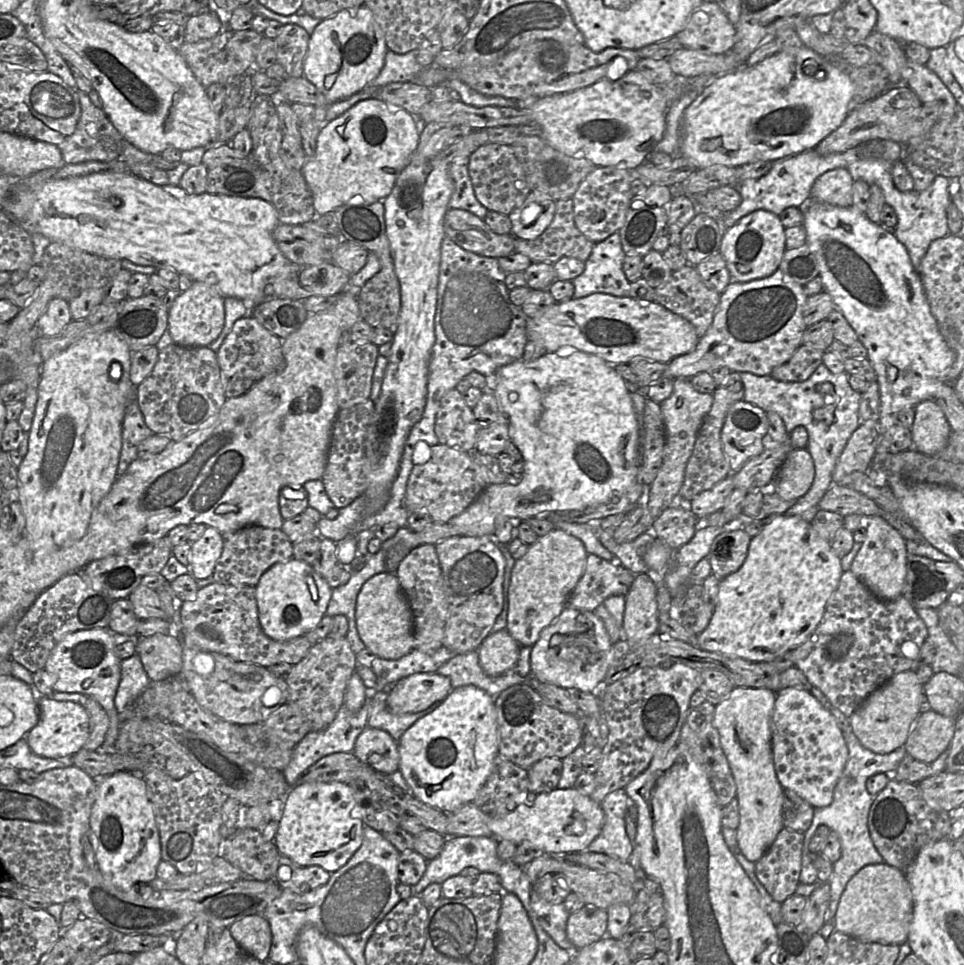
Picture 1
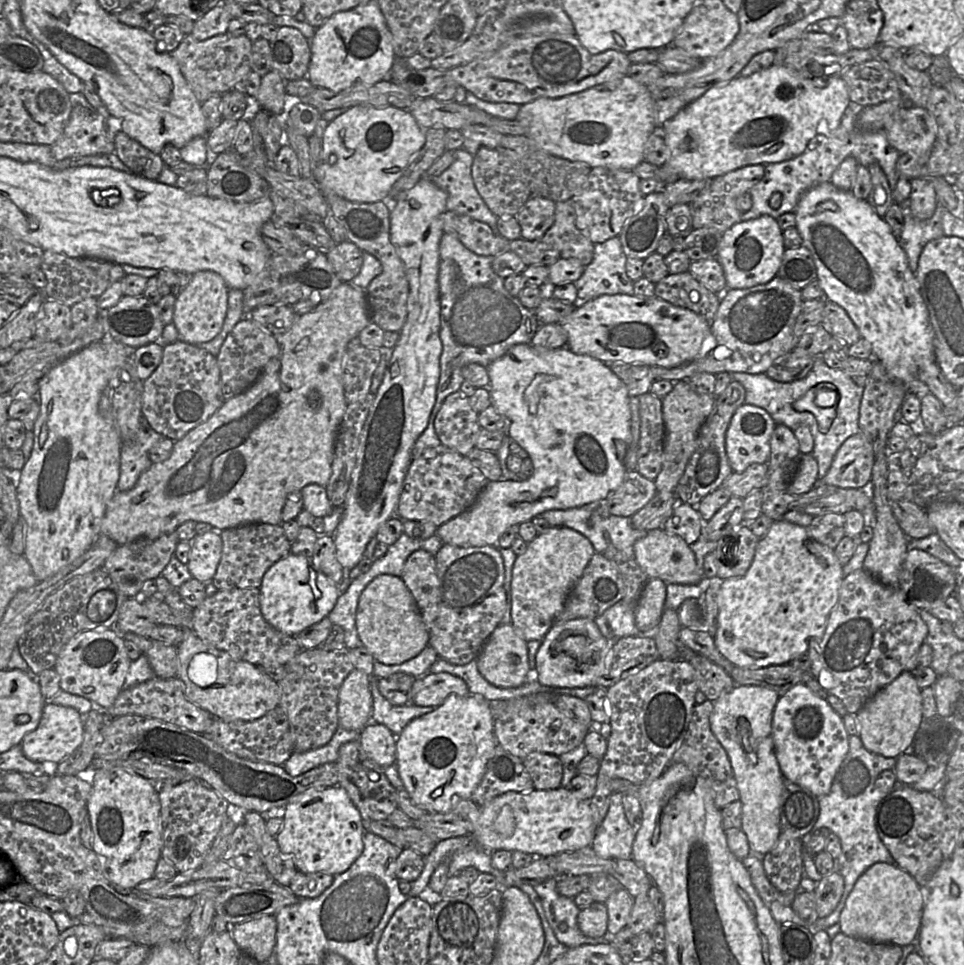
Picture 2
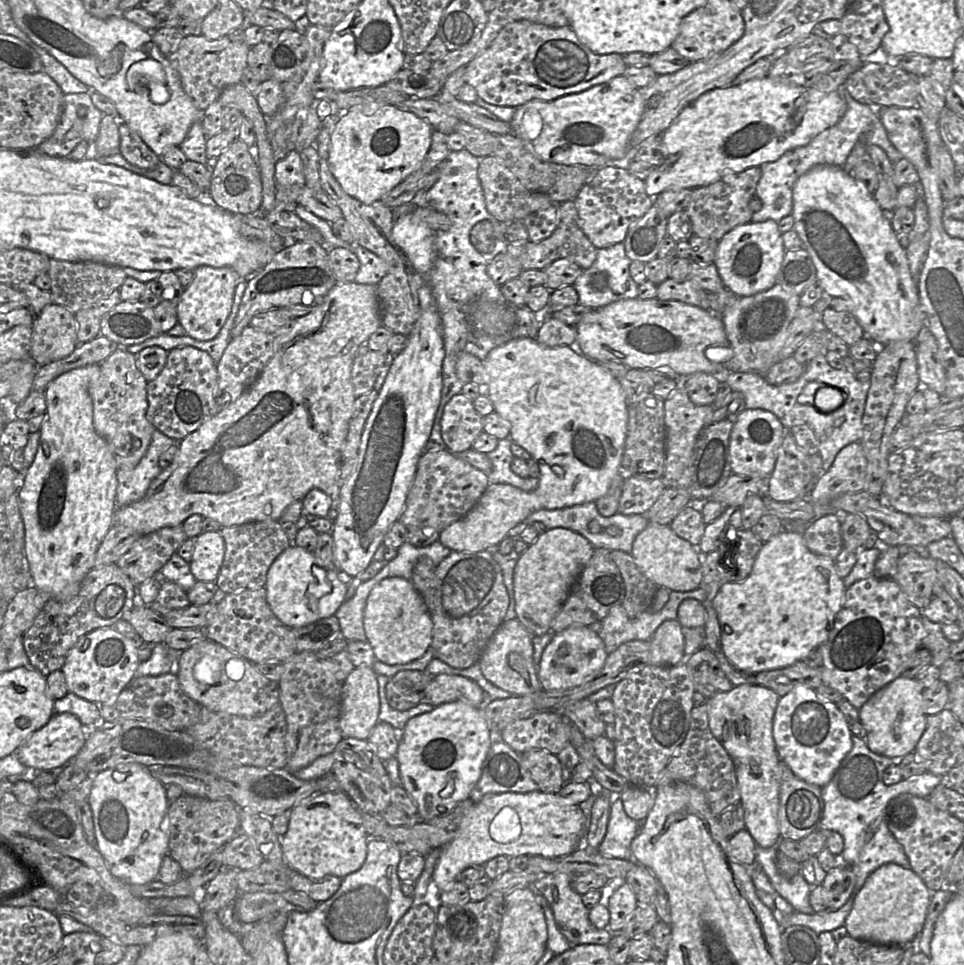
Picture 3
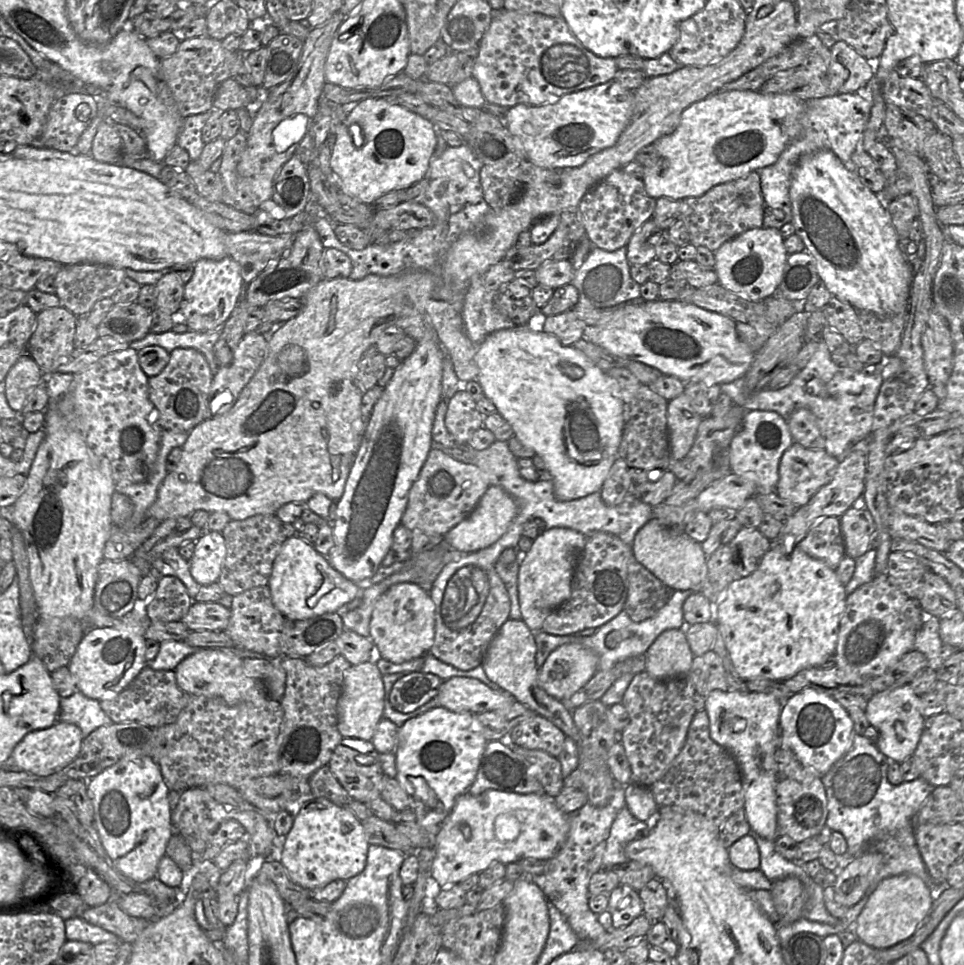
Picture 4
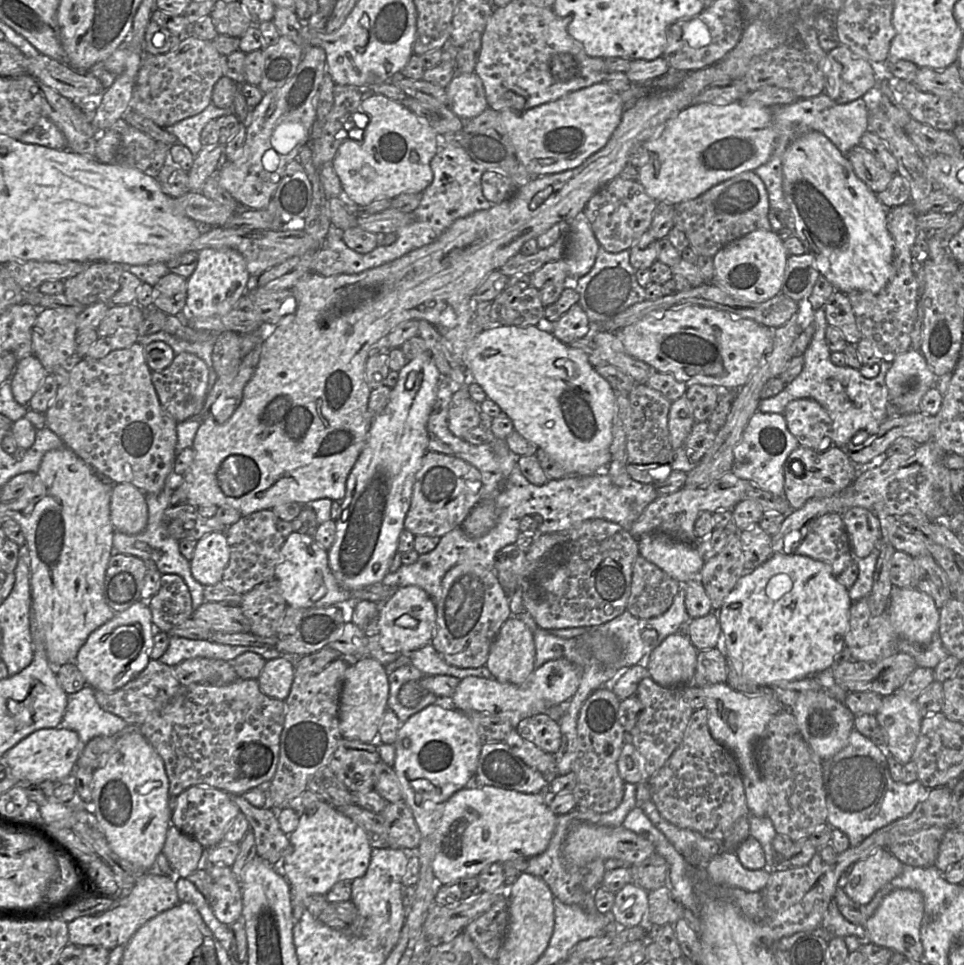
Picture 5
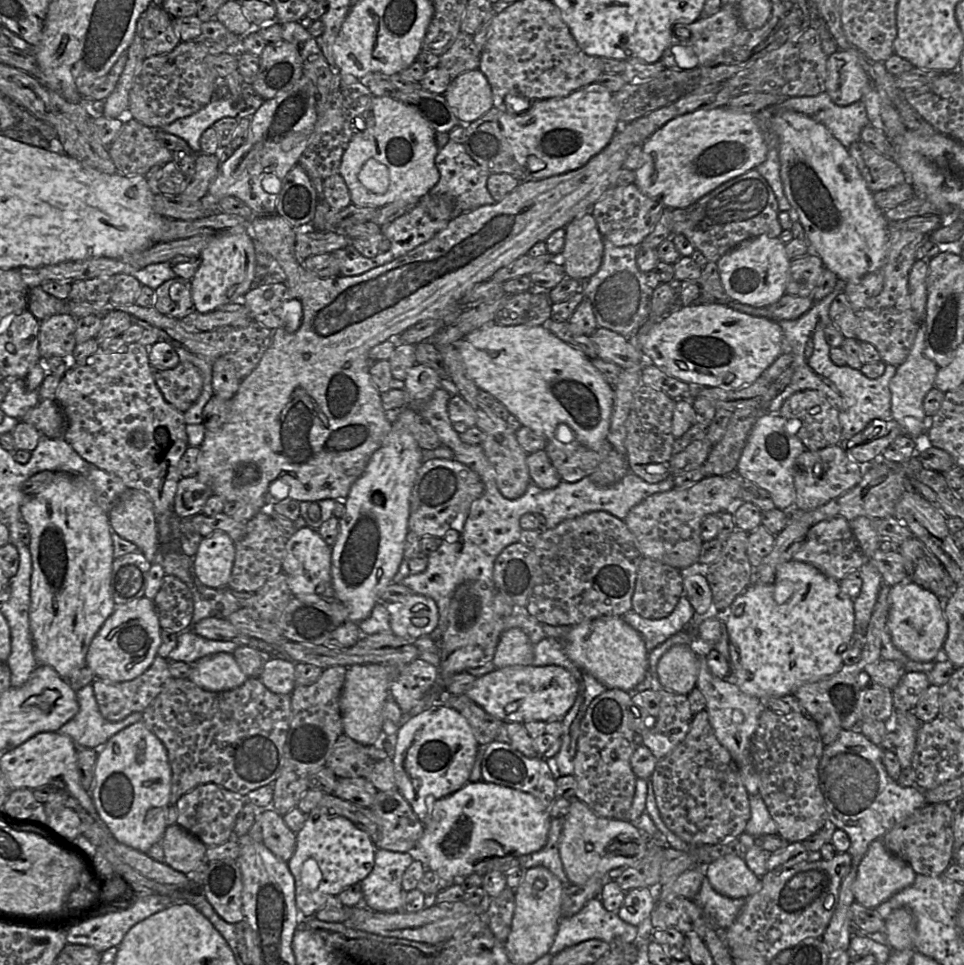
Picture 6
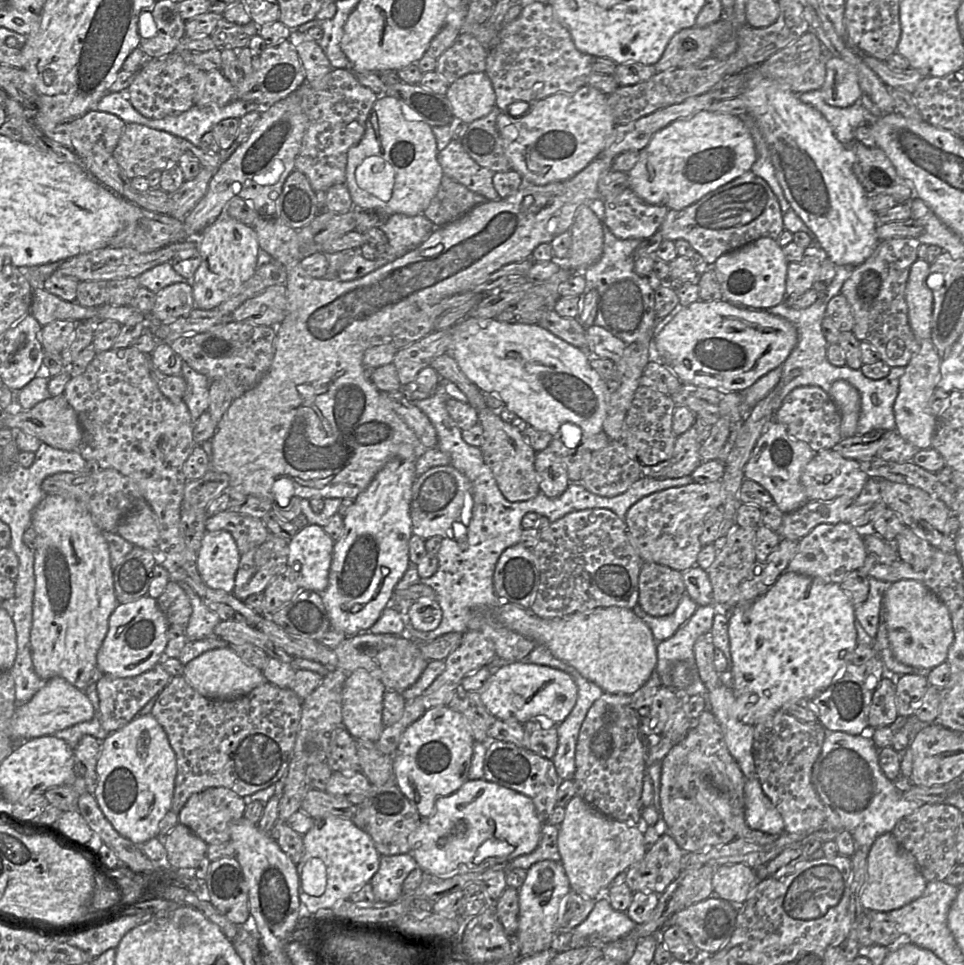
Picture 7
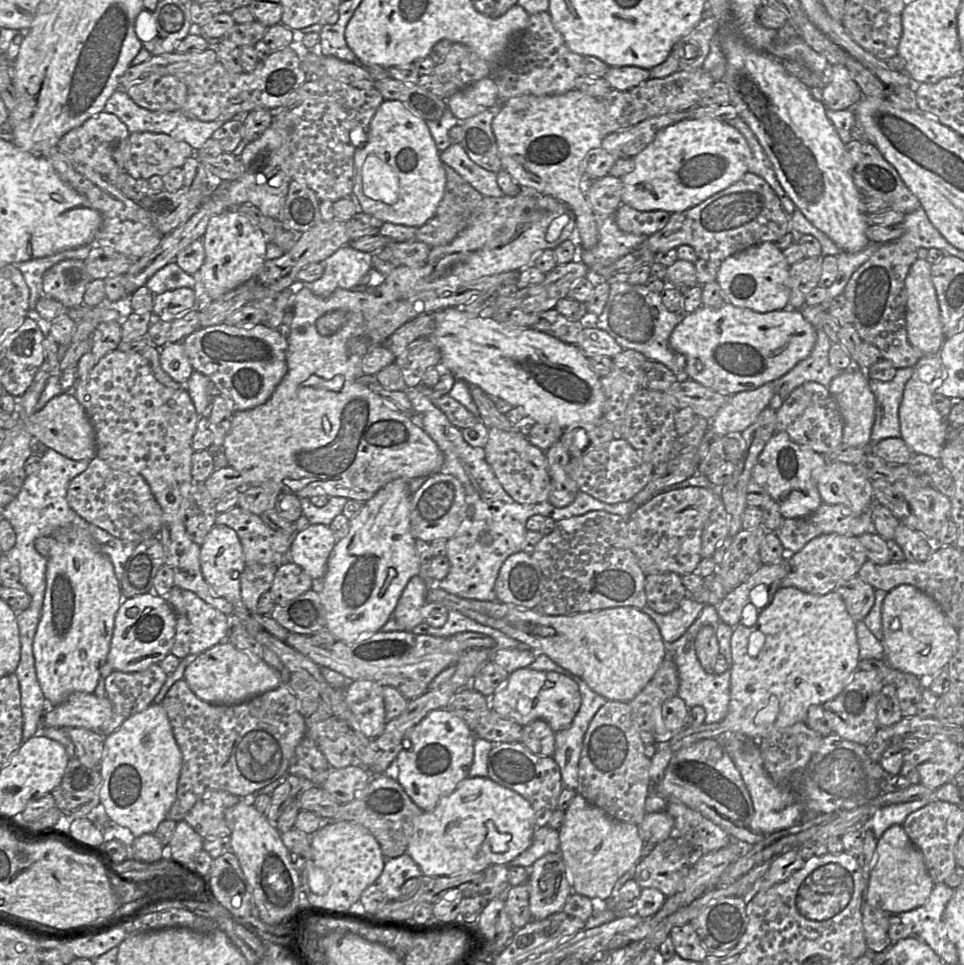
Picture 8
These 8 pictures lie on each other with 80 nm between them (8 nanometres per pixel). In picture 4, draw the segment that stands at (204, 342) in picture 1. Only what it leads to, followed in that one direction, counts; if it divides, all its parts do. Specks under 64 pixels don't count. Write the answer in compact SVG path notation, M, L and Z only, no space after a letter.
M231 257L221 260L199 259L194 264L193 276L184 286L184 295L180 304L179 318L196 332L214 330L230 317L240 301L244 281L240 274L239 264Z

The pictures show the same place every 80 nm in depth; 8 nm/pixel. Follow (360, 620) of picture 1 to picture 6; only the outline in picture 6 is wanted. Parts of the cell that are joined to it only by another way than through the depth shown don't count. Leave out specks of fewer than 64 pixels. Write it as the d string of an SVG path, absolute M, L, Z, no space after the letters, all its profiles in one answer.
M412 593L399 602L386 602L390 615L390 631L404 639L429 635L438 624L439 612L435 601Z

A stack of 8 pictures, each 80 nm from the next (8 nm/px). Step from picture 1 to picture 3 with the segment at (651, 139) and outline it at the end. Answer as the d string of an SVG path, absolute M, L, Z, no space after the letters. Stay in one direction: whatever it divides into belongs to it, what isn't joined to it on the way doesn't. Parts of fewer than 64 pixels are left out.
M621 75L555 100L531 100L515 109L509 124L512 133L541 161L599 169L630 159L631 137L643 112L644 100L639 89Z

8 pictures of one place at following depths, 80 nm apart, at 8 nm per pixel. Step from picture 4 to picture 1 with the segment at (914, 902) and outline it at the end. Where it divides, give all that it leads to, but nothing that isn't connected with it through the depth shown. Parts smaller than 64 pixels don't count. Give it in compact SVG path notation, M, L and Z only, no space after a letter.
M880 863L864 866L849 880L832 923L838 932L864 942L901 945L907 942L913 915L913 894L905 872Z

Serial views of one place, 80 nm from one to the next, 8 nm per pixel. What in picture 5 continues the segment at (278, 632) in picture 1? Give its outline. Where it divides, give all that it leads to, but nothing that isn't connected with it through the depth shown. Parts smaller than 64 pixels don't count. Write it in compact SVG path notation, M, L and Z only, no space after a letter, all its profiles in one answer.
M292 532L281 547L275 567L275 579L288 606L297 608L319 608L341 605L342 608L352 606L358 601L377 602L390 598L387 585L376 583L355 590L343 587L335 578L328 562L328 551L305 533Z

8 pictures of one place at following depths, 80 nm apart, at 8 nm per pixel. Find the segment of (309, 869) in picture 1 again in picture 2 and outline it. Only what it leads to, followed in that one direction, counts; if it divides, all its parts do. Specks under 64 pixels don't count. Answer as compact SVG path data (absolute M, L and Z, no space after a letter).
M246 812L243 818L243 824L250 830L250 833L254 836L257 844L260 847L261 857L263 864L272 879L291 890L299 899L316 898L320 896L332 883L334 876L317 872L317 873L303 873L299 871L293 862L282 854L279 849L276 837L271 836L266 829L266 821L259 813Z

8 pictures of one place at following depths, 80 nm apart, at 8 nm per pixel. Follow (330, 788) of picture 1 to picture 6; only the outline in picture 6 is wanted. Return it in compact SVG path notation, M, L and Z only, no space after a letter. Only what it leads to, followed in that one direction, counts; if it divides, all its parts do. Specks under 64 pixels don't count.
M320 808L306 815L302 829L296 833L296 850L287 861L288 868L295 880L295 903L301 919L314 917L328 900L346 887L360 883L372 871L376 846L366 832L356 827L347 818Z

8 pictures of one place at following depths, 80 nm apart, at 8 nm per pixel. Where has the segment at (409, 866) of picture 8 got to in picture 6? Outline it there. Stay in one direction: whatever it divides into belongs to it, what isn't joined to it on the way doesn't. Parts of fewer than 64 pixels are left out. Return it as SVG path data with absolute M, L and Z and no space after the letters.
M376 849L373 869L360 881L362 904L381 913L403 910L402 877L415 858L415 853Z

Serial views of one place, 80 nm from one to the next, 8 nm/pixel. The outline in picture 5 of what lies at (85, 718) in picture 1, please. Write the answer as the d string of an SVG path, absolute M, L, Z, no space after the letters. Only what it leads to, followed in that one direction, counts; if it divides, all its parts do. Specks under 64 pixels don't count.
M62 727L40 729L21 740L6 752L3 762L11 769L20 784L37 785L50 796L53 785L71 780L84 743L78 734Z

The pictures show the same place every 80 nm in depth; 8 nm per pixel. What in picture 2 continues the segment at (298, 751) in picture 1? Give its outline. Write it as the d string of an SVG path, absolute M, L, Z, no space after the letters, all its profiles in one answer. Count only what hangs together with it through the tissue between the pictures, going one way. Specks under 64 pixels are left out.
M338 726L326 745L306 752L294 751L282 766L289 775L296 777L325 763L336 762L340 747L346 742L357 740L360 732Z

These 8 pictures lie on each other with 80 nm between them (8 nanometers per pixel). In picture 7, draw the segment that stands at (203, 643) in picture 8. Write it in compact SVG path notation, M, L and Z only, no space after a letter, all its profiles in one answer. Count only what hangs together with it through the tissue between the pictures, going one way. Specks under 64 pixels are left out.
M177 582L189 598L192 613L185 627L187 641L203 640L214 636L214 628L221 621L184 582Z

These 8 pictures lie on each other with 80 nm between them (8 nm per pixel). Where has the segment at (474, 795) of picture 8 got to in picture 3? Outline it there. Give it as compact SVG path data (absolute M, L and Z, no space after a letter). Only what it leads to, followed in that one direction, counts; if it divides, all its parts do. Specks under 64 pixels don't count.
M539 790L527 793L504 792L487 794L477 803L469 806L455 837L441 849L434 868L432 881L440 890L449 887L462 871L470 867L483 867L489 860L500 855L509 858L517 856L542 856L553 858L572 853L583 847L587 830L587 818L579 805L568 802L560 794Z

